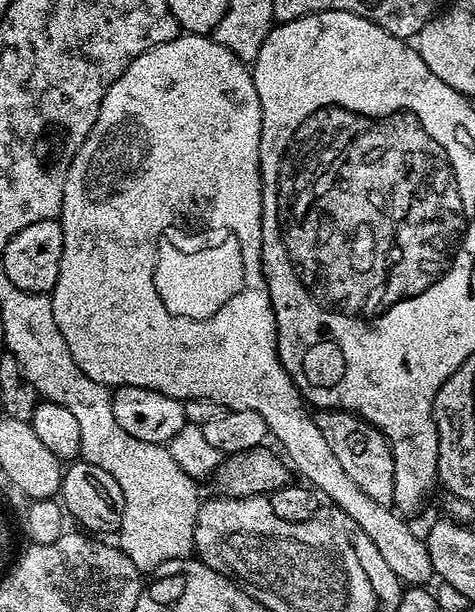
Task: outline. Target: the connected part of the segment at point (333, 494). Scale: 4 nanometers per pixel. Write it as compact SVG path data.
M181 32L176 35L174 40L169 42L163 42L158 44L154 48L150 48L142 56L138 56L138 60L134 60L126 68L126 72L122 72L122 76L118 76L118 80L114 80L112 87L106 92L106 96L102 100L102 108L98 112L98 120L94 124L94 128L90 132L90 136L86 136L86 140L82 144L82 148L78 148L78 152L74 156L74 160L70 164L70 172L66 172L66 192L62 196L62 208L60 209L59 223L62 228L62 236L64 237L64 243L62 244L62 264L60 265L60 275L58 276L58 284L54 284L54 288L51 292L52 307L54 308L54 320L58 323L58 332L62 332L62 340L66 340L66 348L70 348L70 356L74 356L74 364L78 364L78 368L82 368L82 372L86 372L86 376L90 376L90 380L94 380L98 384L109 388L115 388L118 386L137 386L138 388L150 388L154 392L162 392L166 396L171 398L178 398L185 400L188 398L205 398L206 400L217 402L223 408L229 410L249 410L250 412L258 412L258 416L262 416L262 420L266 420L268 425L268 433L274 439L277 438L280 441L279 449L283 451L286 455L287 461L290 463L291 469L295 471L297 475L300 474L307 485L315 488L325 499L328 497L327 501L333 506L337 506L342 512L346 512L346 516L350 516L354 520L354 524L358 524L358 528L362 528L362 532L366 532L366 536L370 536L370 540L374 540L375 546L378 547L378 553L386 559L386 564L390 567L390 572L394 572L394 576L398 576L401 583L407 584L408 586L424 586L428 584L428 581L433 581L434 575L432 573L432 565L430 564L430 552L428 551L427 541L423 537L420 538L395 514L397 511L393 509L392 506L383 506L378 504L378 500L370 500L370 496L366 496L366 492L362 492L362 488L358 488L358 484L354 484L354 480L350 480L349 474L346 472L346 468L342 468L341 462L334 457L334 451L330 449L330 444L326 444L326 440L322 436L322 432L318 428L316 419L314 417L313 411L310 409L307 402L304 401L304 397L300 395L300 390L294 384L294 380L286 372L286 368L282 364L280 359L280 353L276 347L276 317L274 316L274 308L270 304L270 292L268 291L268 285L266 280L262 279L261 282L250 282L248 286L244 288L262 288L262 290L254 290L254 296L252 298L258 298L258 300L248 300L248 302L258 302L258 304L234 304L234 306L224 306L220 308L218 312L214 314L204 314L204 316L188 316L188 314L176 314L172 312L162 296L160 296L160 290L158 290L158 282L156 282L156 246L162 238L166 238L168 232L178 232L178 234L184 234L184 238L192 238L192 236L200 236L200 234L208 234L208 232L224 232L228 234L228 228L234 230L234 234L238 234L240 238L248 240L248 242L260 242L260 221L262 220L262 192L260 191L260 129L262 128L262 108L260 107L260 101L258 100L258 88L254 88L254 80L252 79L252 71L249 67L232 51L228 51L227 48L223 47L222 44L215 41L212 36L205 36L203 34L189 34L187 32Z

